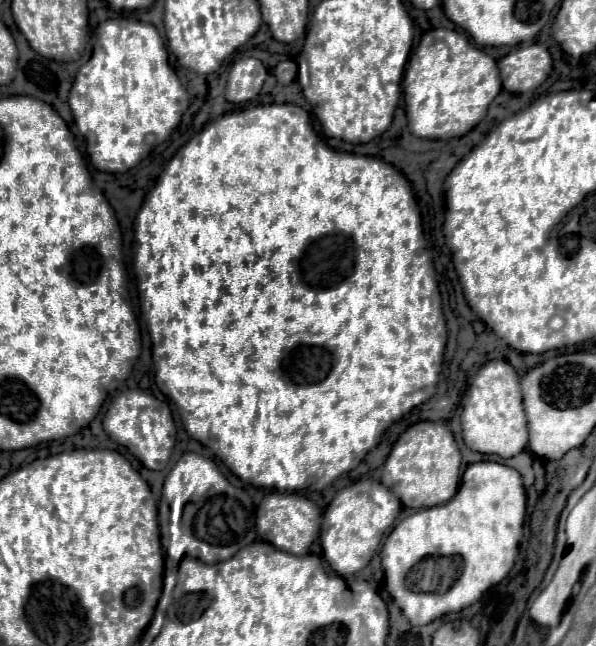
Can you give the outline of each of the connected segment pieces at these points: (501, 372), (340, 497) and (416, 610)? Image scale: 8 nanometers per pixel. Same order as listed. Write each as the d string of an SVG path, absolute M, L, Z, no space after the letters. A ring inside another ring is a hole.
M491 360L475 374L461 414L465 444L481 454L513 458L527 446L527 420L521 402L521 386L515 368L505 360Z
M365 478L343 488L327 506L321 524L321 546L325 560L337 574L349 576L365 568L371 562L385 530L393 526L397 514L401 512L401 502L397 496L383 488L383 484Z
M497 462L471 464L465 470L459 492L453 500L411 514L409 518L401 520L387 536L381 550L387 592L395 598L395 604L413 626L429 624L443 614L459 612L475 604L487 588L499 584L513 568L523 520L525 488L521 482L521 474L515 468ZM429 556L459 556L455 558L455 582L439 594L411 592L405 586L405 576L413 564Z

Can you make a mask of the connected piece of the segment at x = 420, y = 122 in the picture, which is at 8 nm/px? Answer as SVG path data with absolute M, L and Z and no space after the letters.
M429 30L423 34L419 46L412 52L402 81L406 104L406 115L409 120L409 132L417 138L455 138L467 134L479 124L487 114L489 104L501 90L501 78L495 60L481 48L473 44L465 34L455 30Z

